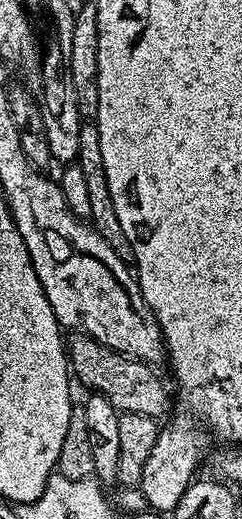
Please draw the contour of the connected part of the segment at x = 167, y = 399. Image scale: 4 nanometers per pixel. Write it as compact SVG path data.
M75 333L70 337L72 339L69 339L65 347L69 367L74 378L78 382L80 379L88 387L88 392L105 396L121 413L141 413L156 421L162 420L161 417L167 410L172 410L172 392L170 395L166 385L155 376L156 368L152 364L142 363L140 359L130 359L127 355L117 353L86 333Z

